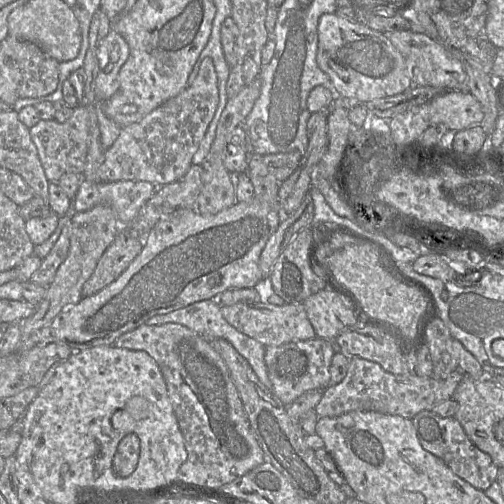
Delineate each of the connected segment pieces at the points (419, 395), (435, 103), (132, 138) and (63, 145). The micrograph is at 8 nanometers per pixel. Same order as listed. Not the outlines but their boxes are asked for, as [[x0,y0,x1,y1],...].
[[315,356,464,419],[429,91,483,130],[98,57,219,187],[30,106,89,183]]

